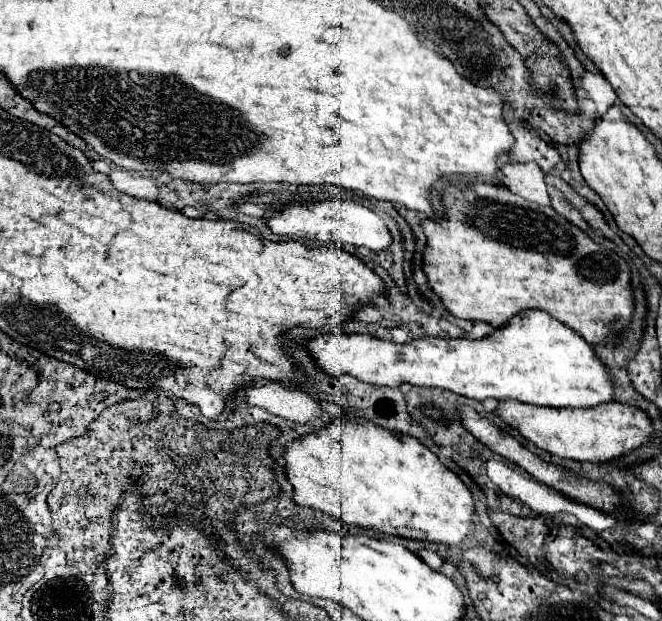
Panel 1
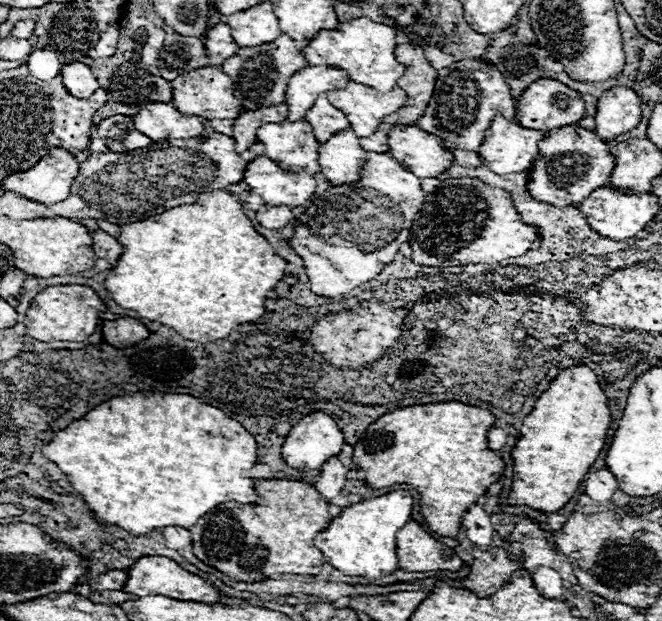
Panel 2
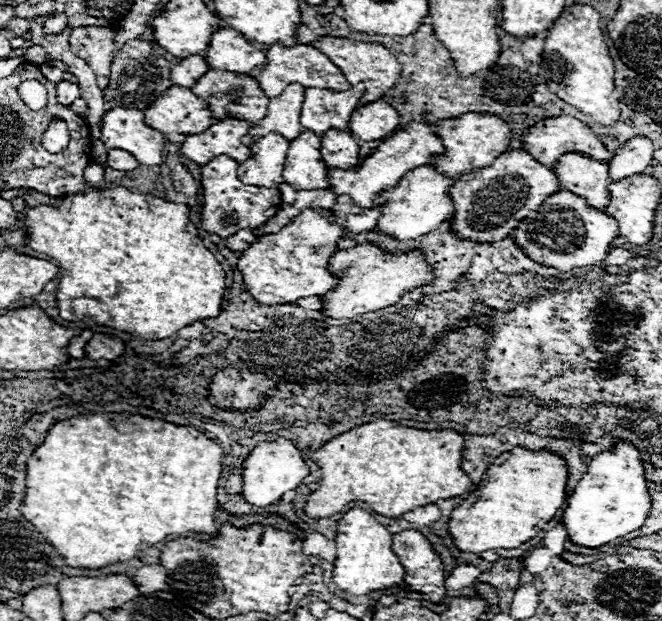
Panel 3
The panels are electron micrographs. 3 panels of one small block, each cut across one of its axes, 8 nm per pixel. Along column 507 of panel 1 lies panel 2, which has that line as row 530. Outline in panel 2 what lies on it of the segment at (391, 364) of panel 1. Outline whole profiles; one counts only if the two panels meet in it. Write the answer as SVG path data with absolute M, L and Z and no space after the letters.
M394 490L384 496L352 504L314 538L314 546L320 548L324 558L344 576L364 576L370 580L384 578L400 568L396 556L396 532L408 524L410 512L412 494L406 490Z

